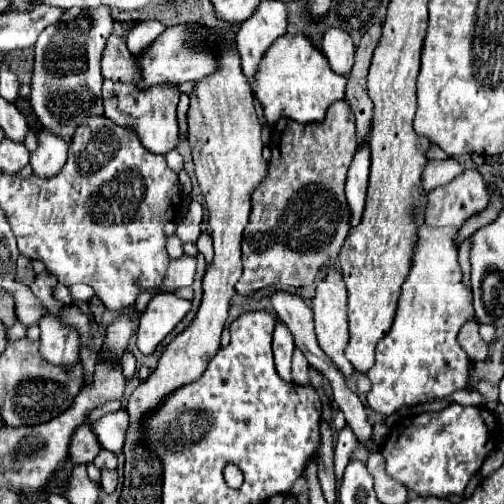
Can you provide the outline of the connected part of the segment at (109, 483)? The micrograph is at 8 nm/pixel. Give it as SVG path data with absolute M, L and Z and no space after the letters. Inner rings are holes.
M103 470L103 472L101 472L101 488L103 488L103 492L113 494L115 488L117 488L117 472L113 472L113 470Z

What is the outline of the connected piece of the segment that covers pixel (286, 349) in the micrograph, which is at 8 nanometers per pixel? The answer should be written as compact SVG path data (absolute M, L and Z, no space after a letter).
M277 322L275 334L273 334L273 356L277 372L283 380L291 380L291 354L295 350L293 334L287 330L285 324Z

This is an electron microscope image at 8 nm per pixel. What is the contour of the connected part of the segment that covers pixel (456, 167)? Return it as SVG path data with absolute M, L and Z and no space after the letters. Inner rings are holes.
M455 158L429 160L429 164L425 166L425 172L423 172L423 188L425 188L425 192L431 192L431 190L455 180L461 172L465 172L465 166L461 162L457 162Z

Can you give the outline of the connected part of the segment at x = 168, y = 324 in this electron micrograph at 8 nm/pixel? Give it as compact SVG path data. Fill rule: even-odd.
M157 294L149 302L149 308L141 316L137 330L137 348L141 354L151 354L157 344L181 322L189 312L191 302L175 294Z

